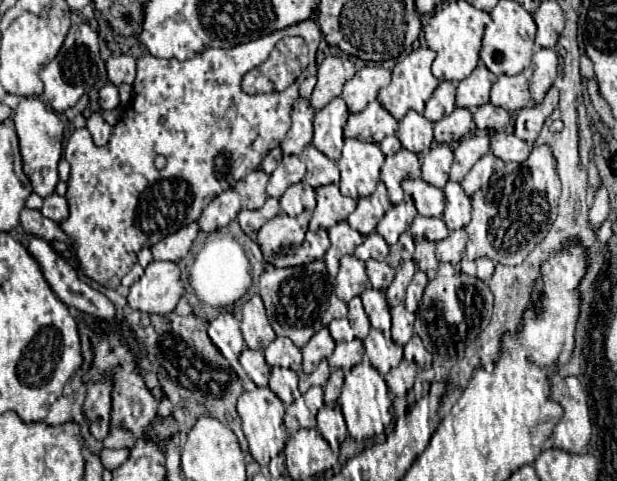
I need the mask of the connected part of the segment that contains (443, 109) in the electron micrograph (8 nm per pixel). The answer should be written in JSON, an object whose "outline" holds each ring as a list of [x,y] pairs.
{"outline":[[[442,81],[436,91],[432,93],[430,101],[426,103],[424,117],[432,123],[440,121],[442,117],[450,115],[454,111],[454,95],[456,95],[456,85],[452,81]]]}

